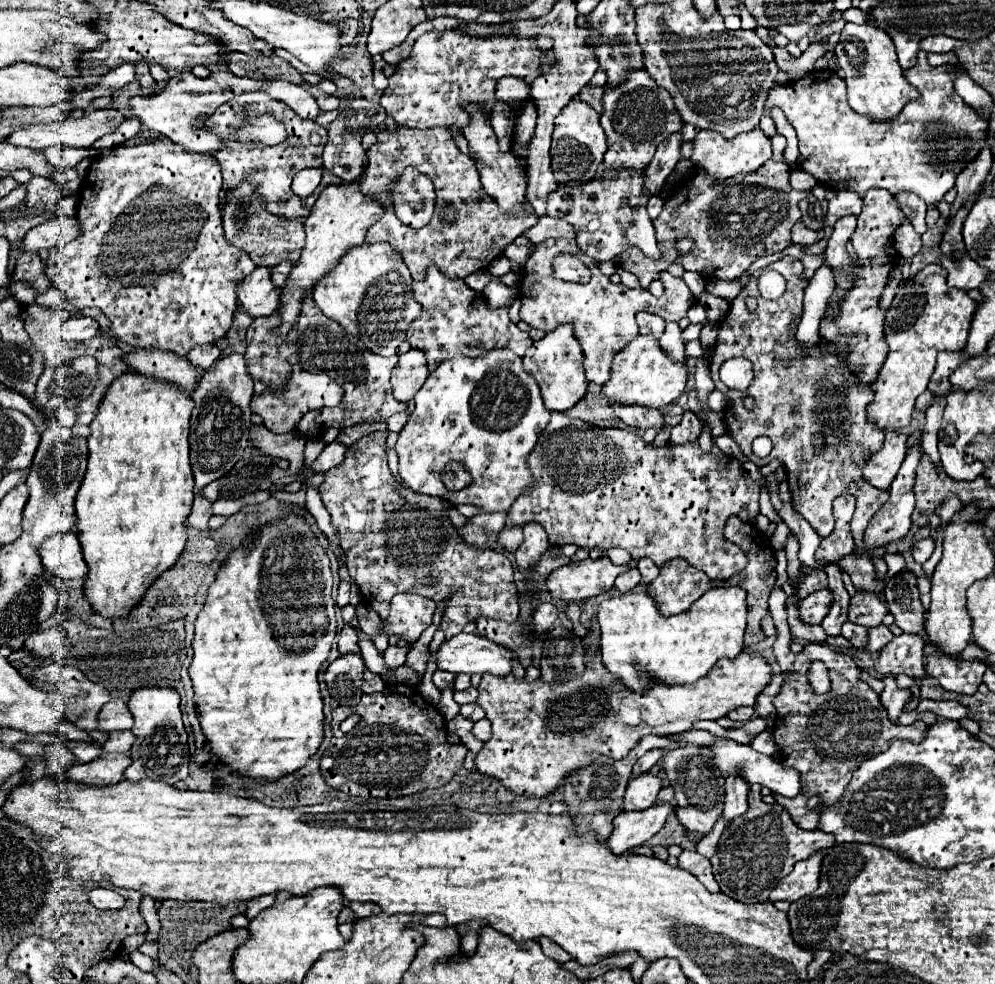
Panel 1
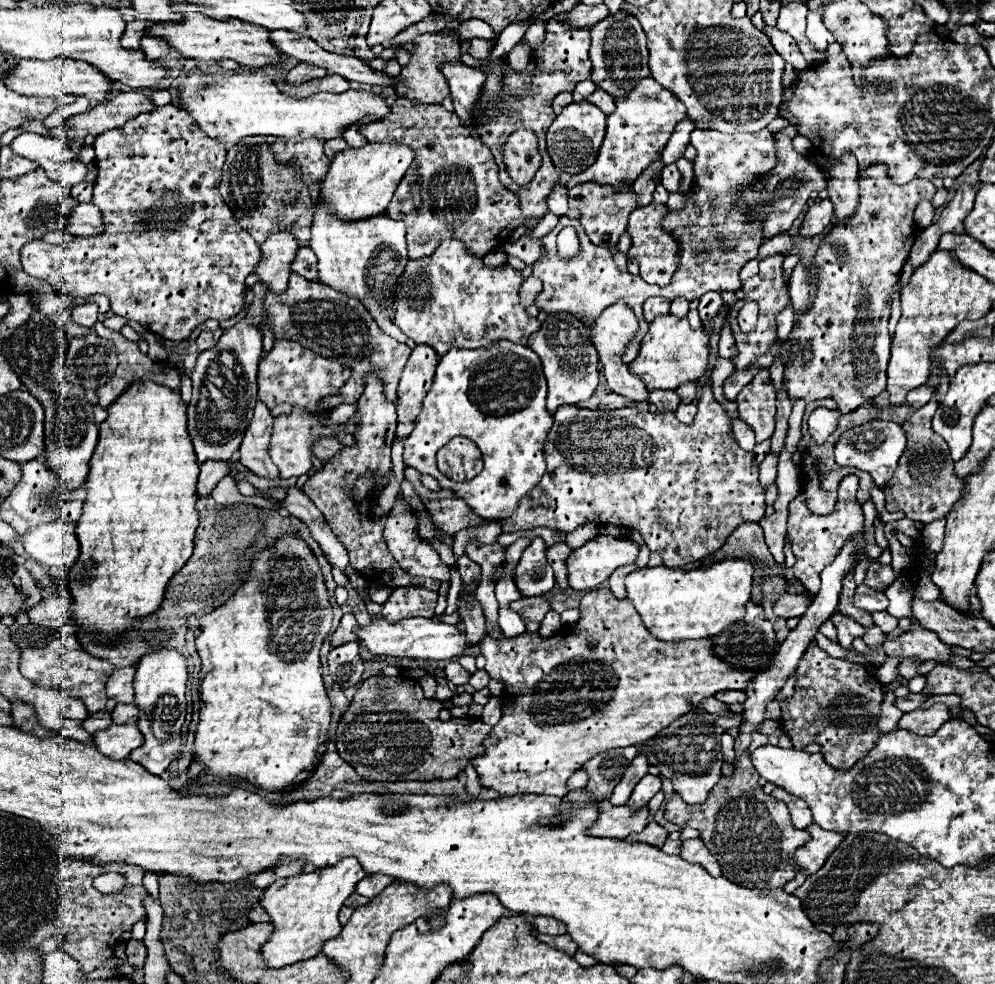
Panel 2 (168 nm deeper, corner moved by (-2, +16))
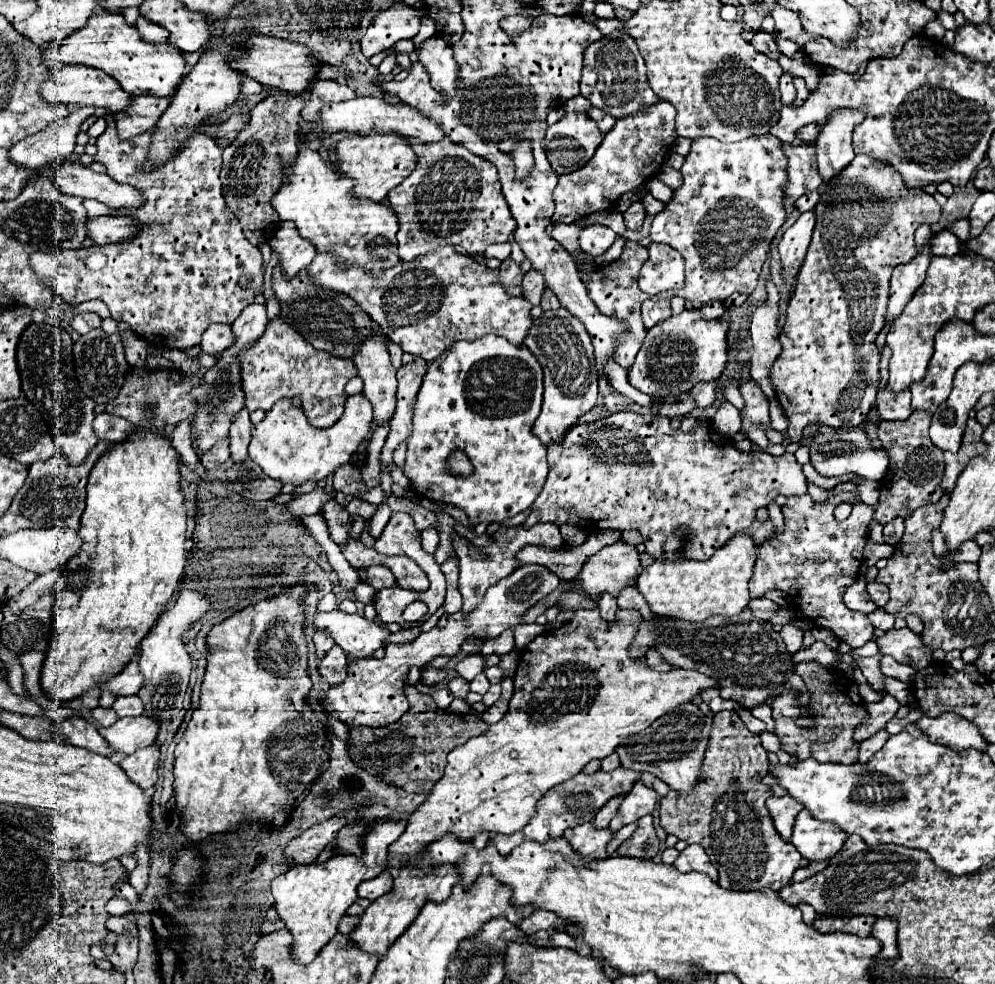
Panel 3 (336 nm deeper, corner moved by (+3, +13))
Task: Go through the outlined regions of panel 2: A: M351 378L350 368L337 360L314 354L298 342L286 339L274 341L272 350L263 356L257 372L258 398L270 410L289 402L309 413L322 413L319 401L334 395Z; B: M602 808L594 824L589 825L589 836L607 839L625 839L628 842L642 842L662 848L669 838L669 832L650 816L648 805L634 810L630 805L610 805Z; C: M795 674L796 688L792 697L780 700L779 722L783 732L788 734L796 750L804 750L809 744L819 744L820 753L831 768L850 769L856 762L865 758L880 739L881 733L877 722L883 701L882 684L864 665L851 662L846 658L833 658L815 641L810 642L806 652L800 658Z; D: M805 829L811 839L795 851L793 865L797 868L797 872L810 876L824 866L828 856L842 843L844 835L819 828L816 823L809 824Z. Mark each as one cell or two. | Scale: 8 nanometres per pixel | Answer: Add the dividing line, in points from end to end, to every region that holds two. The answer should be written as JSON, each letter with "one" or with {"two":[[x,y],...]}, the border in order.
{"A":"one","B":{"two":[[651,817],[642,829],[632,832],[625,839]]},"C":"one","D":"one"}

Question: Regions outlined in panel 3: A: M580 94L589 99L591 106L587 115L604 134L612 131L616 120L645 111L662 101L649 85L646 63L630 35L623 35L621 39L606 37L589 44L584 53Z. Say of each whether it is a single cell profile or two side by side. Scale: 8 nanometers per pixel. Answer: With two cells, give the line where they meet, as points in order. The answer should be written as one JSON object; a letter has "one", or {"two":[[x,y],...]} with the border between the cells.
{"A":{"two":[[591,106],[600,108],[615,120]]}}

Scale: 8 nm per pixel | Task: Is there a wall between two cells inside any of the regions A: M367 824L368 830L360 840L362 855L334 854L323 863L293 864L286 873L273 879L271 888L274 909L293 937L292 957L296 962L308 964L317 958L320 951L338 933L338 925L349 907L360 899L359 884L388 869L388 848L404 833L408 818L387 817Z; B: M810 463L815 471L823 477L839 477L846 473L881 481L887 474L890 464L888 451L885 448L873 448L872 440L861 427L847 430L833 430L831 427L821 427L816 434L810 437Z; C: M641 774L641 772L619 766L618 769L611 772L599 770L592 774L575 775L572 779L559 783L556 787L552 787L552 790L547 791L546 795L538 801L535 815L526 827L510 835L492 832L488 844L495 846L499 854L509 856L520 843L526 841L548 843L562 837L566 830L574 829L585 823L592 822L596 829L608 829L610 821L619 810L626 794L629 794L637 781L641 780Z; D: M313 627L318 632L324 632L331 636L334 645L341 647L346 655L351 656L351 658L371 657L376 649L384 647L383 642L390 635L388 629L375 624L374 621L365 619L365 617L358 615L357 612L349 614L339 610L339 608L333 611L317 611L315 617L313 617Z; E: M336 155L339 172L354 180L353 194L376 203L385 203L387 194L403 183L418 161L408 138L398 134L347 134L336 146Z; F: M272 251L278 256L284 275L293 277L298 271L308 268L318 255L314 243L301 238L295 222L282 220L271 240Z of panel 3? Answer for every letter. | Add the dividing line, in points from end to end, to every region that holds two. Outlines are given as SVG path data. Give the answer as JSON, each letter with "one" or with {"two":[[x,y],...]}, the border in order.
{"A":"one","B":"one","C":{"two":[[625,795],[618,794],[613,796],[594,815],[592,821]]},"D":"one","E":"one","F":"one"}

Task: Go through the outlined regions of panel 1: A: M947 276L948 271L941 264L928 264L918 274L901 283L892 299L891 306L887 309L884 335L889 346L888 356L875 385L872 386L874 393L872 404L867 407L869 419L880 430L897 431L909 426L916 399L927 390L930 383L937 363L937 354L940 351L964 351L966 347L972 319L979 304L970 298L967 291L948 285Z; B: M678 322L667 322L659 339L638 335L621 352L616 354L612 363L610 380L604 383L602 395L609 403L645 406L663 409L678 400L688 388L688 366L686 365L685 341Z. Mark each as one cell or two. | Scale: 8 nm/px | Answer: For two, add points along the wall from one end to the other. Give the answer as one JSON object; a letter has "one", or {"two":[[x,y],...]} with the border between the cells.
{"A":"one","B":{"two":[[659,339],[659,345],[674,359],[685,359]]}}

